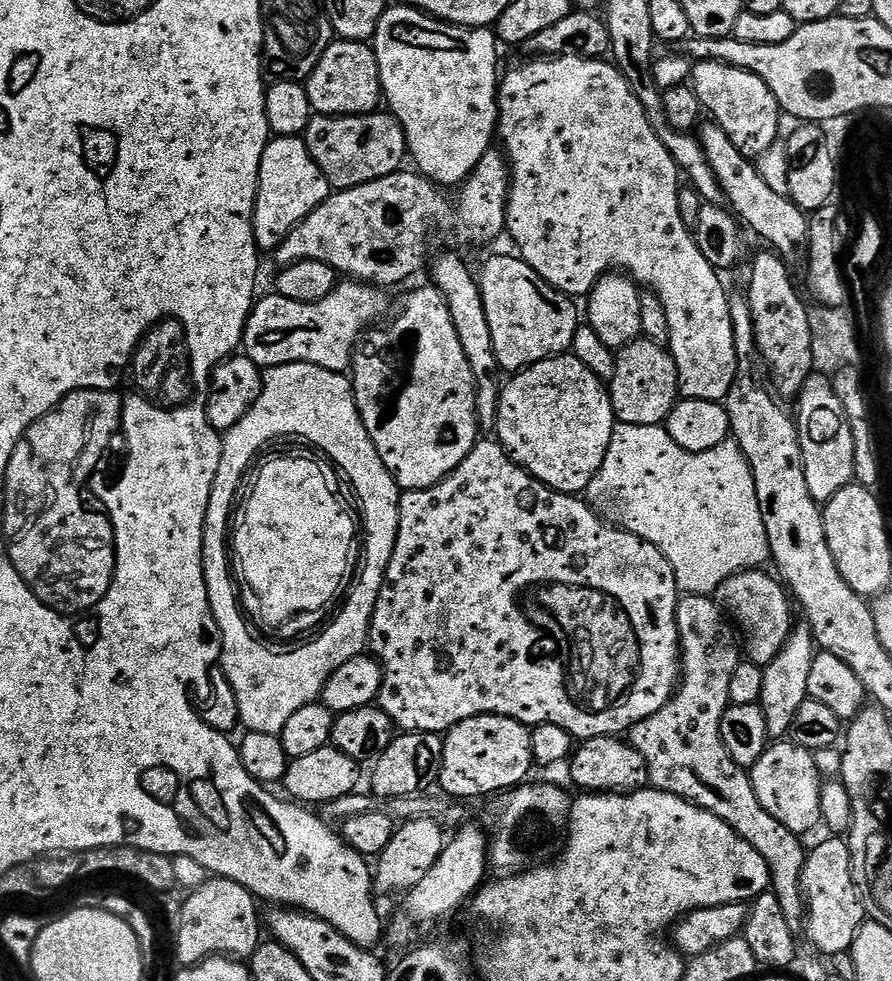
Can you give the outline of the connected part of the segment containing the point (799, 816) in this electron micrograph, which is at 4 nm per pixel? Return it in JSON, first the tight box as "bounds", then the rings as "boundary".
{"bounds":[750,742,824,834],"boundary":[[[772,742],[762,754],[762,758],[758,758],[758,762],[750,770],[754,794],[758,794],[758,802],[762,802],[762,810],[766,810],[766,814],[778,818],[778,822],[782,822],[782,826],[786,826],[786,830],[797,834],[812,832],[816,827],[819,829],[822,824],[820,815],[822,814],[824,784],[822,779],[820,780],[820,768],[816,765],[815,758],[817,757],[812,750],[804,749],[800,745],[791,742],[785,742],[785,744]]]}

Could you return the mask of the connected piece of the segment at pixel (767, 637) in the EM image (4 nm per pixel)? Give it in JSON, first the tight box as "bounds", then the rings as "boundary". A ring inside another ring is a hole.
{"bounds":[714,570,794,666],"boundary":[[[764,570],[739,572],[737,576],[726,578],[726,582],[722,582],[714,594],[720,607],[738,629],[747,659],[761,666],[766,666],[779,654],[794,627],[793,601],[783,583],[775,575],[772,576],[767,576]]]}

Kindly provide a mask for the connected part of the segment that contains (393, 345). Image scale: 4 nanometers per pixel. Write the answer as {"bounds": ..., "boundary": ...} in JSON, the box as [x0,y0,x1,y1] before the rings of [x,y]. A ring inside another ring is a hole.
{"bounds":[350,286,478,490],"boundary":[[[435,286],[427,287],[416,288],[405,298],[404,309],[401,310],[400,317],[397,320],[389,319],[383,326],[373,327],[361,339],[360,343],[356,345],[355,352],[352,353],[352,366],[350,369],[351,375],[354,377],[354,392],[356,388],[354,402],[358,406],[362,422],[378,450],[378,458],[382,458],[386,470],[390,470],[392,477],[404,490],[432,488],[439,480],[445,480],[468,457],[470,450],[476,445],[478,439],[476,383],[474,382],[474,374],[470,370],[470,362],[466,358],[466,350],[462,350],[462,342],[458,342],[458,330],[454,330],[454,318],[450,318],[446,298]]]}

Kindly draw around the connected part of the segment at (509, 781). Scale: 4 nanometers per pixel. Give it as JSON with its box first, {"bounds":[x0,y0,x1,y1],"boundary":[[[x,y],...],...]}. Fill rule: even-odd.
{"bounds":[439,716,534,800],"boundary":[[[475,716],[474,718],[466,718],[462,722],[458,722],[454,727],[449,728],[443,737],[444,749],[442,750],[442,766],[440,767],[439,787],[444,787],[444,792],[448,796],[457,796],[460,800],[472,800],[475,796],[488,796],[491,792],[507,793],[509,790],[525,783],[529,779],[528,771],[534,768],[532,759],[532,734],[525,725],[520,724],[516,720],[512,720],[508,716]]]}

